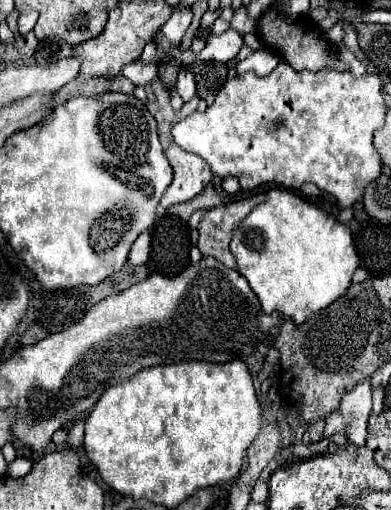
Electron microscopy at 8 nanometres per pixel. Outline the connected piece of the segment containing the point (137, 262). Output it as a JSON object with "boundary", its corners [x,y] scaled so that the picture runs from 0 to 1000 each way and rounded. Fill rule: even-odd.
{"boundary":[[[366,455],[366,463],[355,463],[355,471],[345,471],[335,494],[330,494],[330,514],[340,522],[366,522],[381,510],[386,498],[386,459]]]}

